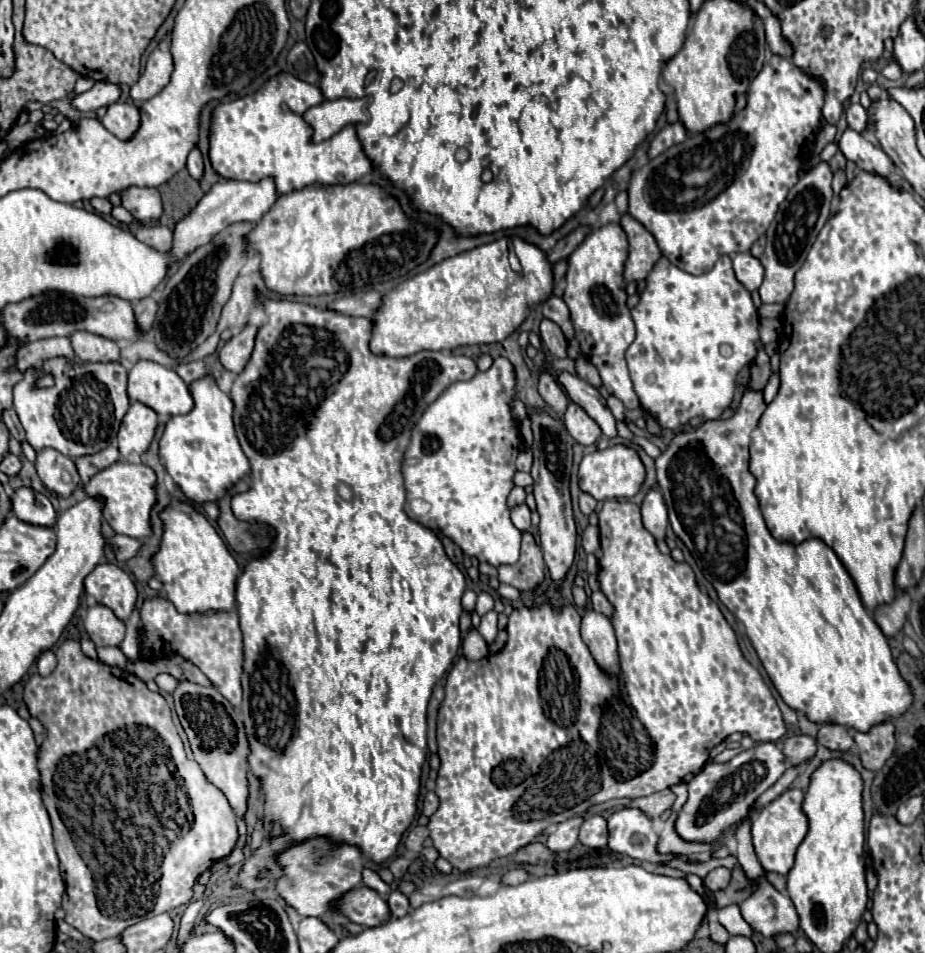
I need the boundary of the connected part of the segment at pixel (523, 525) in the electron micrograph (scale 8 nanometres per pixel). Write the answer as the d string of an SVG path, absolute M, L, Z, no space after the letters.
M525 503L511 509L511 521L519 531L527 531L531 527L531 511Z

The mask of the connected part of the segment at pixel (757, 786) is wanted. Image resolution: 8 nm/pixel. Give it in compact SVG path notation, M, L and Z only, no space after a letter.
M757 743L747 751L741 751L727 763L707 763L689 783L689 799L675 823L677 833L685 841L717 841L723 827L731 827L747 815L747 807L769 789L787 769L787 759L775 743Z

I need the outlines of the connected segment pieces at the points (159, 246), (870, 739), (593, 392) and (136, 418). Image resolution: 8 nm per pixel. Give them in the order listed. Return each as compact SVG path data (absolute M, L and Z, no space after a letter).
M143 225L137 229L135 237L141 243L145 243L161 253L167 253L173 245L173 231L169 227L161 227L161 225Z
M877 723L867 733L855 731L853 739L859 747L861 761L867 769L879 771L883 763L893 755L895 751L895 727L893 723Z
M561 371L557 373L557 383L563 387L563 391L571 397L573 403L581 405L601 427L603 435L607 437L615 437L615 417L611 415L611 411L605 405L605 399L599 395L599 391L595 387L591 387L589 383L585 383L583 379L579 379L573 373Z
M133 401L129 411L125 413L119 433L117 433L117 447L121 457L129 453L145 453L153 441L157 427L157 415L143 403Z

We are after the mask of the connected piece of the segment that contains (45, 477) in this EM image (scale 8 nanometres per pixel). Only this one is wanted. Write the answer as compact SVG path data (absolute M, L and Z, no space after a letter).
M55 449L37 451L35 469L43 485L57 495L69 497L79 487L79 473L75 471L75 463Z

